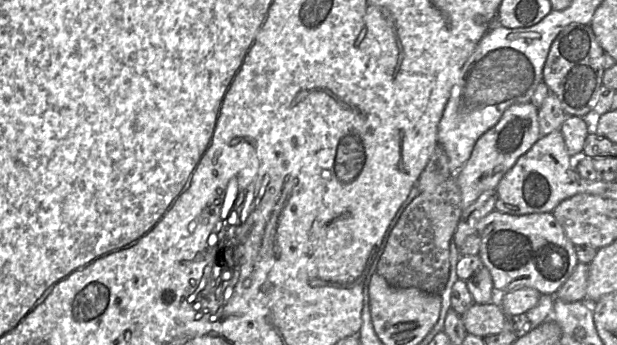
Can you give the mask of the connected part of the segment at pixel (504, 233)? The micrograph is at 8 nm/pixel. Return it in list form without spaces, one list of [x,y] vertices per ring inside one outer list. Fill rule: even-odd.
[[[493,210],[479,221],[477,235],[480,238],[478,255],[491,275],[497,297],[521,288],[533,288],[540,294],[554,296],[578,264],[573,243],[549,212],[514,216]]]

